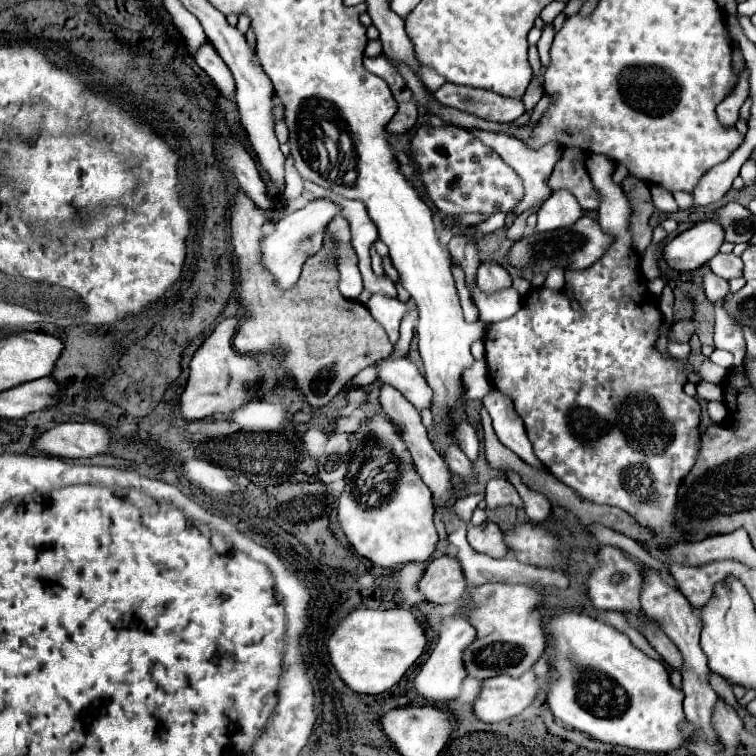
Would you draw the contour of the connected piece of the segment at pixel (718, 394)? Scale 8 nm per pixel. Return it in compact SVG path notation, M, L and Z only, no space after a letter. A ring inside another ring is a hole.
M704 380L696 384L696 392L698 392L698 398L704 398L704 400L722 400L722 398L724 398L722 386L708 384L708 382L704 382Z

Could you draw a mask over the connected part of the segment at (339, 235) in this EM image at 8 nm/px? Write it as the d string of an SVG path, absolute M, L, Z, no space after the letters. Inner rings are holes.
M336 216L328 228L332 232L332 236L340 242L350 244L350 228L348 228L348 220L344 216Z

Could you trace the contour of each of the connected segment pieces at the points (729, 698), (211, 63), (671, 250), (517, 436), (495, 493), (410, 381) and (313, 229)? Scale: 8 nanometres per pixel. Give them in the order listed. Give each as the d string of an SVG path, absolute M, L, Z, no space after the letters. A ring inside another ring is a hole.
M708 674L708 684L712 686L712 690L714 690L726 704L730 704L736 711L740 711L738 701L734 698L734 694L732 694L732 688L730 688L730 684L728 684L724 678L720 678L720 676L716 676L716 674Z
M202 44L196 54L196 64L210 76L210 80L216 84L222 96L230 98L234 94L234 78L228 70L228 66L222 62L222 58L216 54L212 44Z
M706 220L670 238L664 244L662 256L672 270L694 272L696 268L704 266L712 256L718 254L722 242L724 242L724 232L720 224Z
M494 388L492 394L488 394L484 398L482 404L486 406L488 414L492 416L498 440L506 448L510 448L518 458L522 458L526 464L530 464L538 470L544 470L544 464L534 456L534 450L532 450L532 444L526 436L522 418L516 414L512 402Z
M494 478L486 486L486 508L494 510L498 506L512 504L517 508L524 508L523 501L516 488L506 478Z
M388 358L374 364L378 372L378 382L390 384L400 390L418 410L430 408L432 390L424 382L424 376L418 372L416 364L408 358Z
M314 200L314 202L308 202L304 208L280 218L274 224L274 230L268 236L264 236L264 240L262 240L262 266L266 268L266 272L272 274L274 282L280 290L286 292L298 282L298 272L300 272L302 264L322 248L326 224L338 212L340 212L340 208L334 202Z

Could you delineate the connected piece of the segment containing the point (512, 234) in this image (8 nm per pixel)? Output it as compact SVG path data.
M532 208L532 210L523 212L515 219L513 224L507 229L506 240L504 241L504 244L506 244L506 242L514 243L522 237L528 214L532 214L532 212L536 212L536 210L538 210L538 208Z

